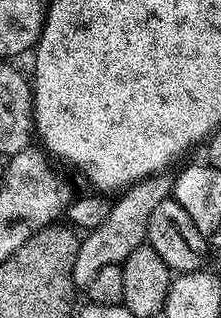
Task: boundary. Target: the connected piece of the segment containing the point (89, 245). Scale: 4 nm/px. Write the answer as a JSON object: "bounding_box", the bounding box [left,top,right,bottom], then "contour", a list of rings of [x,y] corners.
{"bounding_box":[73,176,173,288],"contour":[[[156,176],[135,183],[118,195],[119,198],[110,203],[108,216],[97,228],[86,231],[82,235],[77,260],[73,260],[73,280],[76,287],[86,288],[89,280],[106,268],[109,264],[121,264],[133,252],[133,248],[144,245],[147,241],[149,216],[157,209],[157,204],[172,193],[173,182],[170,177]]]}

